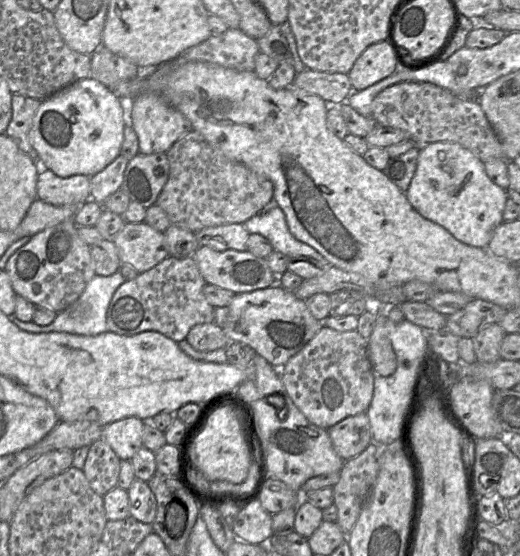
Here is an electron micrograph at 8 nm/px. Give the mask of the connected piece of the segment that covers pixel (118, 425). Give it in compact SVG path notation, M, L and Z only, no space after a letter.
M126 417L104 427L102 436L120 460L131 460L143 446L142 434L145 422L137 417Z

